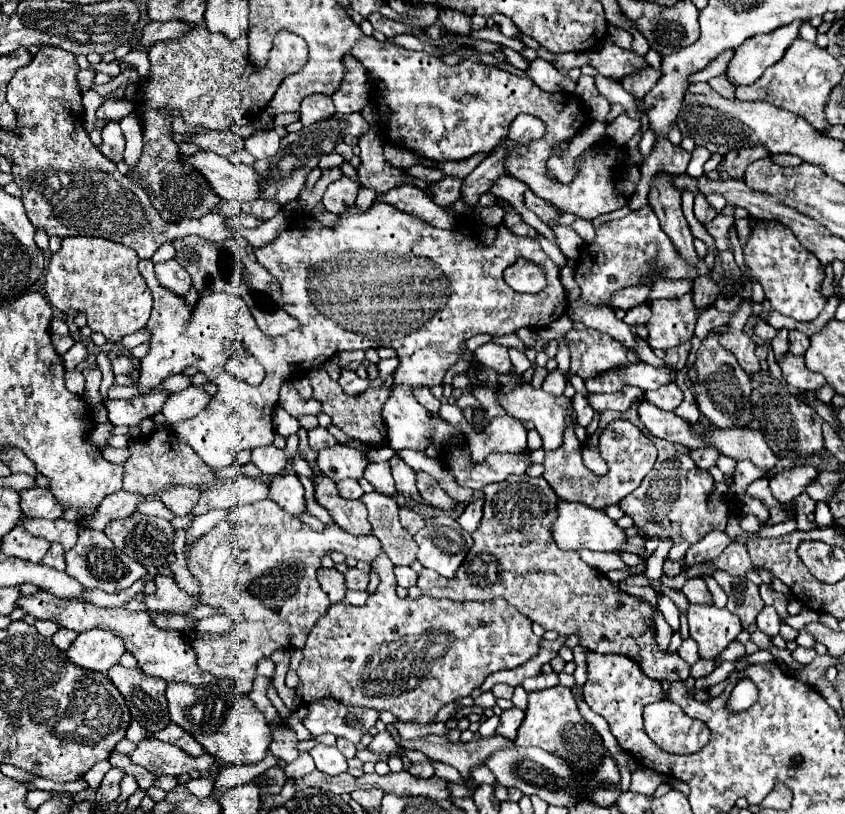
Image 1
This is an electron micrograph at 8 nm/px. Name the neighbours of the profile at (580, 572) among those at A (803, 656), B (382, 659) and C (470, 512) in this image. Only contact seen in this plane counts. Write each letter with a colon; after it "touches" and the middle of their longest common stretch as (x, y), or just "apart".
A: apart
B: touches (482, 601)
C: touches (481, 517)

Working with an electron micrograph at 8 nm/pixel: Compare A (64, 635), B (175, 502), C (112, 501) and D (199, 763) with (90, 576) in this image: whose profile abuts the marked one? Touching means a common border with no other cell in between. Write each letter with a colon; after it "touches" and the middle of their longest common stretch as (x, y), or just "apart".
A: apart
B: apart
C: touches (94, 529)
D: apart

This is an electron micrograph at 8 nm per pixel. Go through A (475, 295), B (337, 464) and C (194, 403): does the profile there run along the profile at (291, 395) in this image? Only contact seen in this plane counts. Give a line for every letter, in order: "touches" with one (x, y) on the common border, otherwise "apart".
A: touches (281, 387)
B: apart
C: apart

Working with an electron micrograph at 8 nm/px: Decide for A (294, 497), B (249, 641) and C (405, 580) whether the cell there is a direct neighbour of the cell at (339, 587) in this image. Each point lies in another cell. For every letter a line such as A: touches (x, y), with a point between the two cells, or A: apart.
A: apart
B: touches (321, 587)
C: apart

